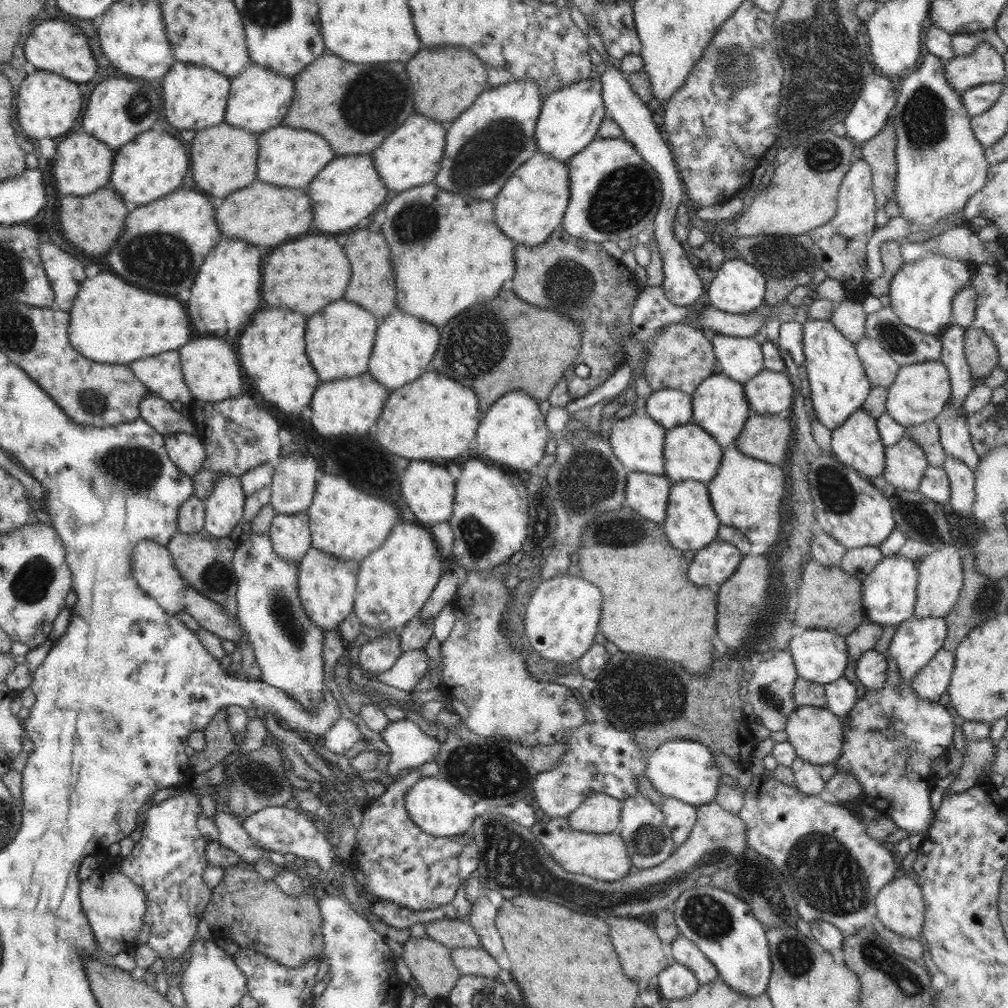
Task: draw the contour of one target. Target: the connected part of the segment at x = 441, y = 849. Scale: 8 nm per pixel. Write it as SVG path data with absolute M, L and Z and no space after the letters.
M417 770L402 774L387 786L385 793L363 806L363 816L356 828L355 853L348 859L353 871L366 877L364 889L359 890L365 904L388 900L408 910L434 910L452 902L458 886L458 857L465 845L462 835L432 836L424 832L411 818L404 806L406 791L422 778Z

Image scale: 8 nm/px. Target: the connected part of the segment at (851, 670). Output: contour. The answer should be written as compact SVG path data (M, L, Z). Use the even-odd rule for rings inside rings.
M866 619L863 624L860 624L849 635L845 636L849 659L843 677L854 684L858 699L863 699L868 689L856 676L856 662L864 652L875 648L882 634L884 634L884 626L874 624Z

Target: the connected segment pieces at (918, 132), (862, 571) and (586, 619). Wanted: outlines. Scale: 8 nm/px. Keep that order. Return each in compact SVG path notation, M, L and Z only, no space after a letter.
M926 52L924 60L919 64L917 70L911 70L906 74L906 80L902 82L902 86L900 86L899 80L899 90L896 96L894 113L892 114L897 143L895 147L895 159L898 174L896 174L896 187L894 189L895 201L898 202L899 216L902 216L902 218L905 218L907 222L911 224L910 230L912 233L918 233L922 230L931 230L939 220L943 220L943 218L947 218L947 216L950 216L959 210L963 210L968 199L979 190L982 190L986 185L989 167L991 166L984 155L985 149L978 143L976 137L974 137L971 118L968 117L968 111L966 111L966 107L964 107L964 103L962 103L961 94L958 94L953 89L953 86L951 86L945 77L943 70L946 68L946 64L949 65L949 63L938 58L931 52Z
M878 546L846 549L838 566L846 573L864 580L883 558Z
M568 572L541 581L524 612L525 636L540 657L559 663L576 663L595 644L594 636L598 634L602 614L602 593L594 584Z

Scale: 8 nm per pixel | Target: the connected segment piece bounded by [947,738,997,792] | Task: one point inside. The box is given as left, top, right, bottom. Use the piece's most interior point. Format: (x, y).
(979, 754)

